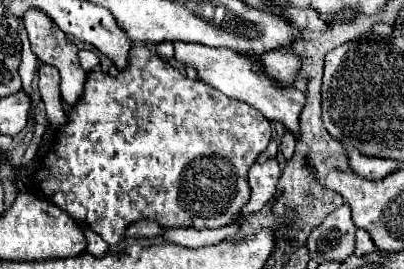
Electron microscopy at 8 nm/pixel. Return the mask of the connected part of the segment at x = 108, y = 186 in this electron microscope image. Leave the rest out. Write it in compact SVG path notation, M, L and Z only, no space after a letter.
M133 45L133 49L129 51L129 61L127 67L119 71L117 77L103 73L103 71L91 71L87 75L87 83L85 83L85 91L83 97L79 99L79 103L71 109L69 117L67 117L67 127L55 137L55 143L49 147L49 151L45 153L41 167L37 171L37 191L51 203L55 203L57 207L61 207L63 211L67 211L75 221L87 221L89 227L99 233L109 245L115 245L119 241L123 241L123 231L129 223L133 221L141 221L141 219L149 219L159 223L161 227L193 227L193 229L219 229L225 225L231 225L239 219L241 207L245 207L245 203L249 203L249 181L247 181L247 173L249 167L257 161L257 155L261 151L265 151L267 143L271 139L271 125L269 121L261 115L261 111L257 111L255 107L249 107L247 103L229 99L227 95L223 95L221 91L209 87L207 83L199 81L199 79L189 79L187 75L183 75L181 71L177 71L173 65L169 65L161 55L157 55L155 51L151 51L145 45Z

